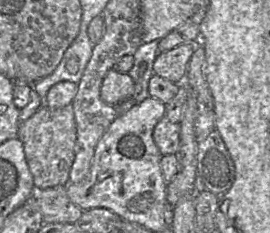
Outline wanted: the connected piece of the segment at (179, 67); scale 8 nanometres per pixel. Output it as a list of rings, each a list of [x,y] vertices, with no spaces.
[[[182,44],[172,50],[159,53],[155,58],[155,75],[175,84],[185,84],[186,73],[195,44]]]

